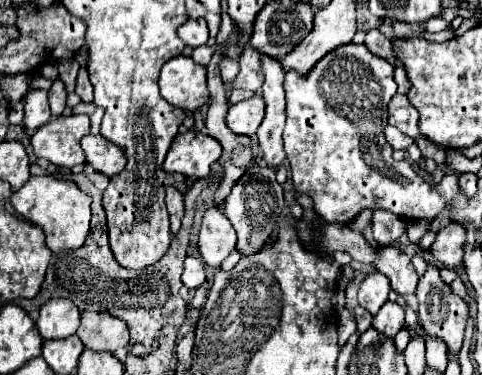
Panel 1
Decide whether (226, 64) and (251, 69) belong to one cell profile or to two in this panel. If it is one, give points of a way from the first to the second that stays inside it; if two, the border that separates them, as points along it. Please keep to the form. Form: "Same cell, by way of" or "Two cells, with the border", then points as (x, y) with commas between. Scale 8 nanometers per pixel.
Two cells, with the border (232, 85), (233, 80), (235, 80), (237, 74), (239, 74), (240, 72), (240, 64), (238, 60)

